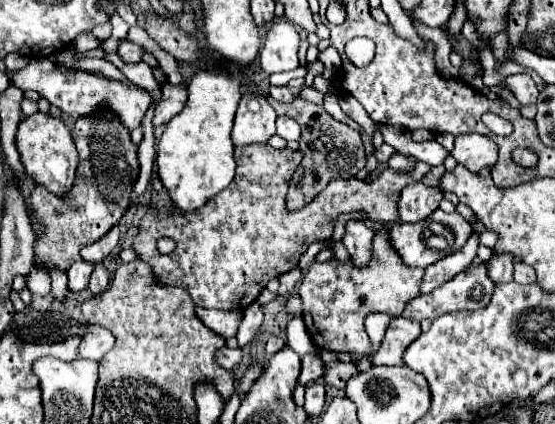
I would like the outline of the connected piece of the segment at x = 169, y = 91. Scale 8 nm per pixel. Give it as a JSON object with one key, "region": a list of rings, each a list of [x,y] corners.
{"region":[[[166,82],[164,88],[162,88],[162,98],[156,106],[156,112],[154,112],[154,126],[158,124],[166,124],[168,120],[172,120],[174,114],[178,114],[184,106],[186,106],[186,86],[184,84],[170,84]]]}

